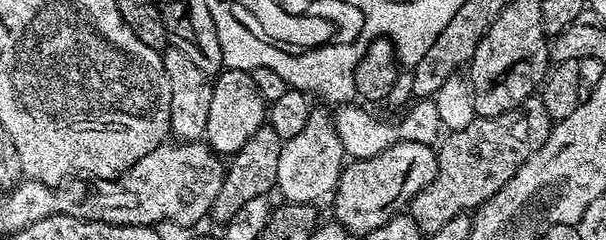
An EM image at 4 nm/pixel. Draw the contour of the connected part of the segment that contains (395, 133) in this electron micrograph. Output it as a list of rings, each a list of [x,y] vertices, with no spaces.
[[[423,98],[414,104],[416,105],[412,106],[398,121],[390,122],[376,119],[366,110],[356,107],[354,103],[341,106],[339,108],[341,110],[335,112],[334,120],[345,154],[353,160],[360,160],[376,157],[386,147],[400,141],[435,144],[443,128],[440,115],[438,115],[438,107],[431,98]]]

